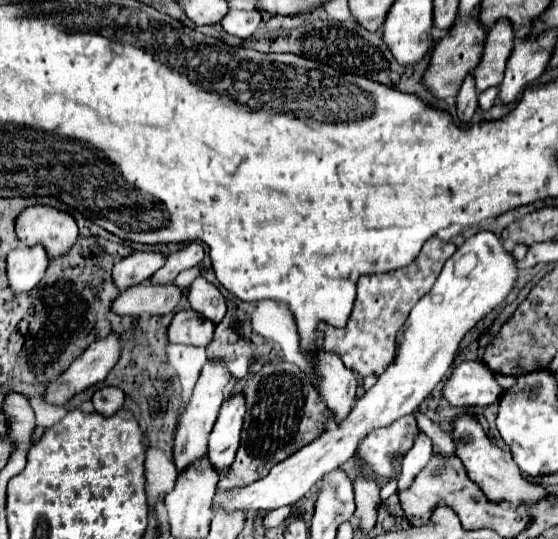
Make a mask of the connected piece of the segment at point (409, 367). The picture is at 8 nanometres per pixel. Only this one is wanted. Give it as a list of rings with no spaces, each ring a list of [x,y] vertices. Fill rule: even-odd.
[[[482,231],[466,239],[464,245],[446,261],[442,273],[438,275],[438,283],[434,283],[430,293],[426,293],[414,305],[410,317],[404,323],[404,329],[400,331],[396,359],[378,377],[376,385],[370,387],[366,395],[356,401],[354,409],[342,421],[342,425],[330,425],[330,429],[324,431],[318,439],[274,465],[264,479],[246,487],[234,487],[216,493],[214,507],[224,509],[226,513],[264,513],[284,505],[292,505],[300,501],[326,473],[348,463],[354,457],[362,437],[366,437],[370,431],[386,427],[402,415],[416,415],[416,407],[432,393],[432,389],[450,369],[454,353],[466,331],[472,329],[484,315],[488,315],[506,299],[506,295],[514,287],[516,277],[516,259],[502,247],[500,239],[494,233]],[[468,251],[476,255],[472,267],[468,265]]]

